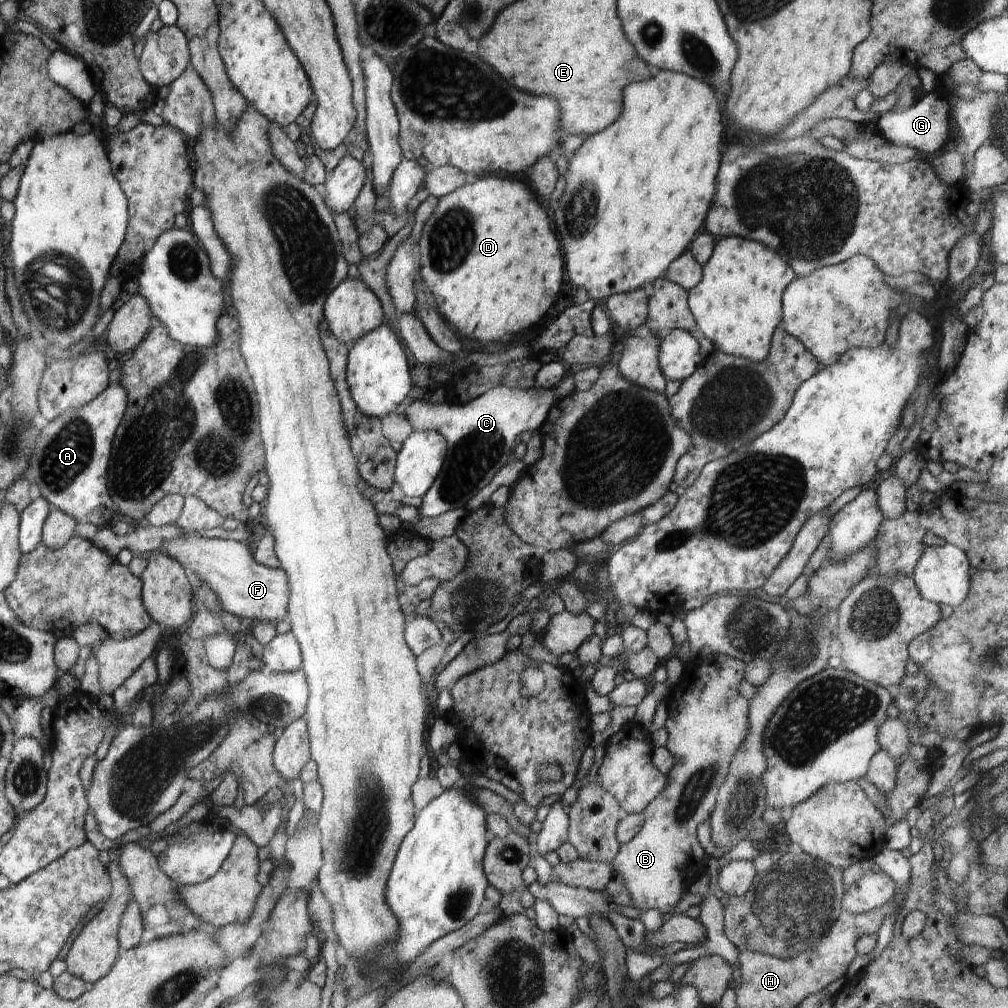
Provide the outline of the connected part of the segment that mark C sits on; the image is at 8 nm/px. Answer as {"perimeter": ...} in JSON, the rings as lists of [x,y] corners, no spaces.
{"perimeter":[[[499,385],[491,387],[479,398],[464,404],[453,405],[447,401],[432,404],[427,400],[415,400],[406,406],[406,418],[416,430],[436,430],[446,440],[447,456],[417,508],[421,517],[436,518],[448,511],[465,508],[467,503],[483,490],[492,478],[514,457],[516,438],[523,432],[538,431],[548,412],[558,402],[555,390],[544,388],[518,389]]]}

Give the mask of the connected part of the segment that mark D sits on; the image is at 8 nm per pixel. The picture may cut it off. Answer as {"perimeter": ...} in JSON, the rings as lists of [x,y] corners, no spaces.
{"perimeter":[[[488,176],[488,180],[484,178],[474,186],[456,188],[442,196],[418,244],[421,253],[418,279],[424,280],[434,294],[446,322],[470,340],[494,342],[538,324],[554,304],[564,276],[564,260],[550,220],[530,188],[518,180]]]}

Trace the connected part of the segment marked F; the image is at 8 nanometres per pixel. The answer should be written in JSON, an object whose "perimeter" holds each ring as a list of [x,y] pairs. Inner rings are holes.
{"perimeter":[[[140,524],[136,530],[130,530],[124,536],[116,534],[111,528],[98,527],[90,542],[112,556],[128,549],[133,555],[148,556],[163,552],[170,558],[176,558],[176,562],[188,569],[195,581],[202,580],[210,590],[216,590],[217,598],[224,604],[224,611],[237,617],[275,624],[287,616],[291,592],[283,569],[266,567],[254,560],[244,542],[198,537],[194,533],[175,524],[158,527]]]}

